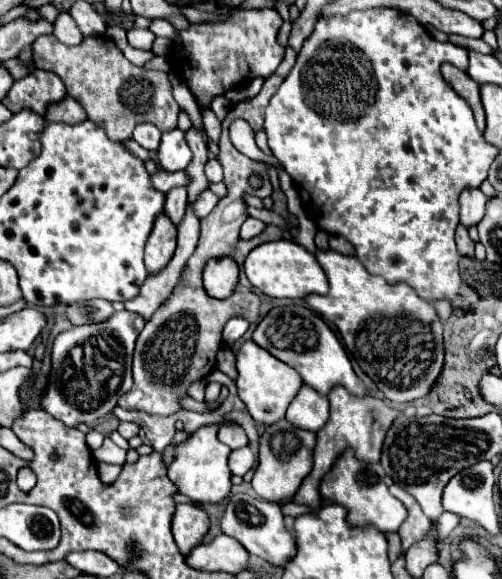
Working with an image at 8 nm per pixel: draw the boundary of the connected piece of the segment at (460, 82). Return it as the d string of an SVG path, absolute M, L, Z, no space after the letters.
M451 63L441 65L441 75L469 103L469 107L473 109L477 127L479 127L479 131L483 131L485 129L485 111L483 111L481 97L479 97L479 85L465 71L453 67Z

